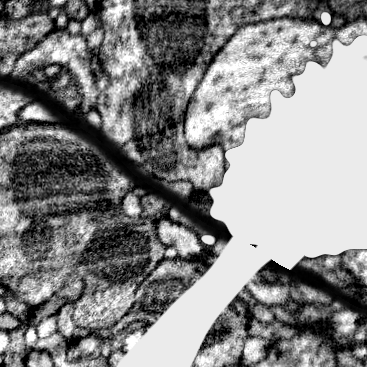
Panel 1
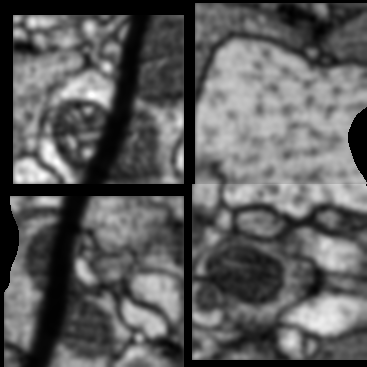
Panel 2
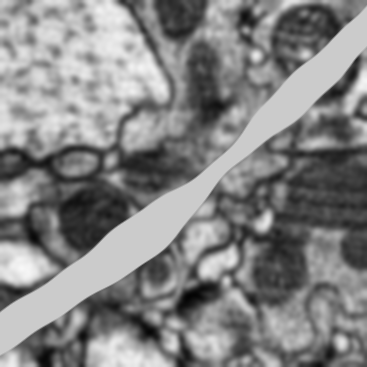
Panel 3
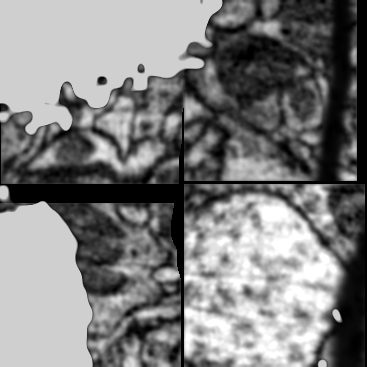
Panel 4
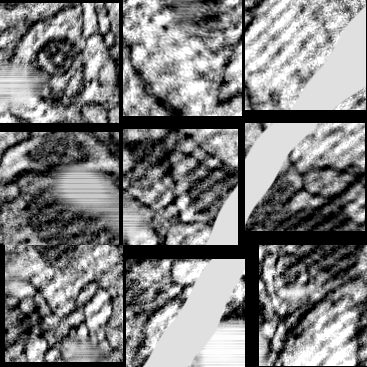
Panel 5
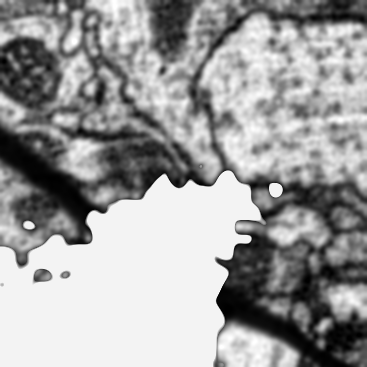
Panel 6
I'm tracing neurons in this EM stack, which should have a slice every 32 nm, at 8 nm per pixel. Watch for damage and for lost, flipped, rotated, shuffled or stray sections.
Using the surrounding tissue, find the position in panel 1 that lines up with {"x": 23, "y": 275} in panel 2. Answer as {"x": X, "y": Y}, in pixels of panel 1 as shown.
{"x": 8, "y": 200}

